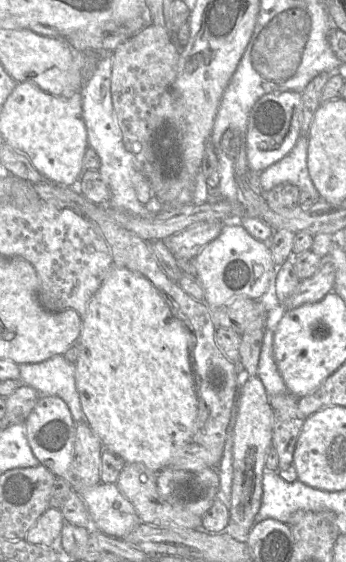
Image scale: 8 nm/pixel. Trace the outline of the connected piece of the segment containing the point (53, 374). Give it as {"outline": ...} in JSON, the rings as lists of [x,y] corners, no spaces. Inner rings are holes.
{"outline":[[[63,355],[40,363],[19,365],[20,381],[36,389],[40,396],[56,395],[69,407],[76,423],[85,421],[75,382],[75,366]]]}

